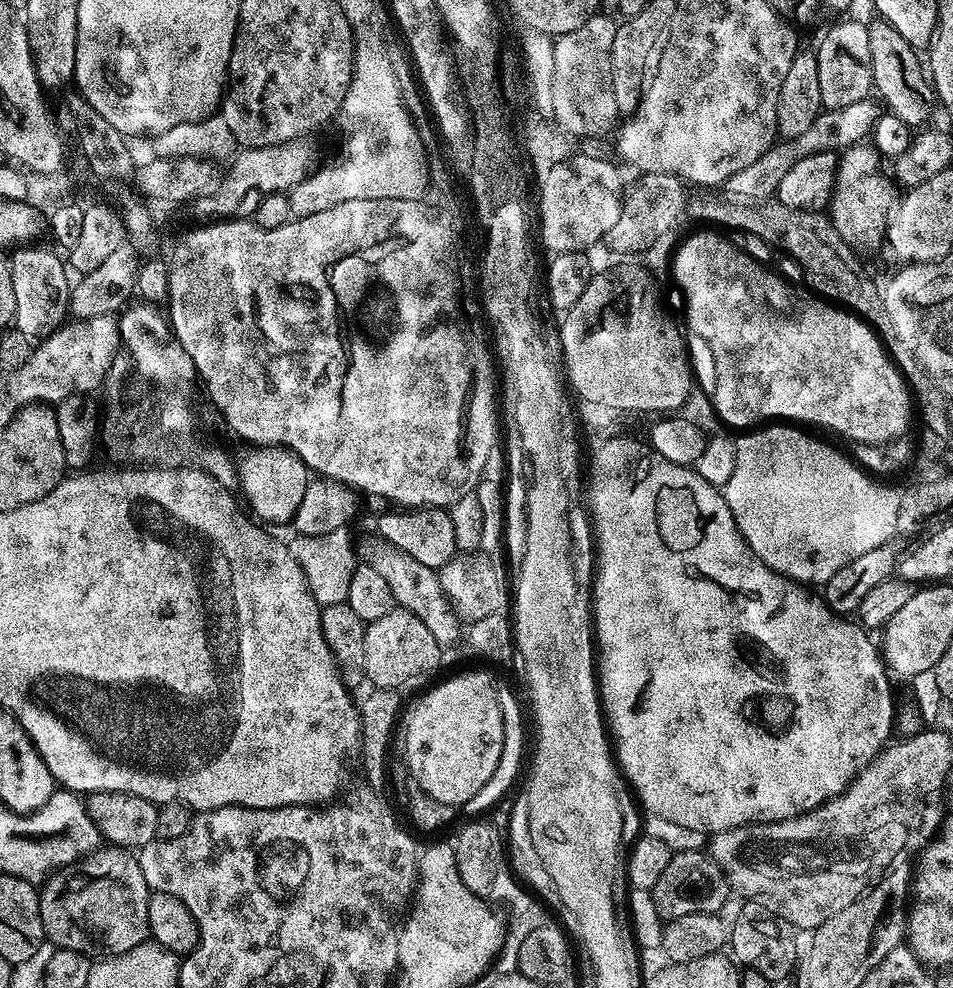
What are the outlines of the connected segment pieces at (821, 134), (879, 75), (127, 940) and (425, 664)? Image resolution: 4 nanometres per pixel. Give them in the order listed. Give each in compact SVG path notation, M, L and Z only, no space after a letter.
M869 98L862 102L854 102L854 106L842 106L842 110L824 110L810 122L810 127L802 130L798 138L773 145L768 151L761 154L758 162L746 166L746 170L740 170L738 174L732 174L726 178L722 186L723 191L731 197L747 200L750 202L764 202L776 195L776 188L782 182L786 170L794 166L796 160L810 154L829 152L831 150L843 150L861 143L870 130L871 125L876 123L882 115L882 108L875 99Z
M873 18L867 21L867 26L875 95L882 101L883 107L891 115L899 118L907 128L916 130L927 125L928 115L932 112L928 99L931 101L934 93L931 83L926 79L926 68L922 63L921 53L914 46L910 46L910 42L906 42L906 38L902 38L902 34L898 34L898 30L890 26L890 22Z
M101 846L94 852L88 852L72 864L65 868L58 868L47 880L43 881L39 889L40 894L40 913L42 914L42 926L44 935L56 948L65 948L66 950L78 950L81 954L89 958L103 958L106 956L117 956L126 954L126 950L134 950L134 946L145 943L149 939L148 931L148 898L150 889L146 878L142 878L139 859L131 851L117 848L115 846Z
M393 606L386 614L382 614L382 618L371 621L364 630L364 674L367 683L378 688L403 689L403 684L408 684L415 676L430 671L440 653L440 643L435 640L421 618L402 607Z

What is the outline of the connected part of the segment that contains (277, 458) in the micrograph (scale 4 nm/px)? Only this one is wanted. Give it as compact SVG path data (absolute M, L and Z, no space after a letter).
M252 446L247 450L240 460L240 488L248 499L251 515L268 526L287 525L296 513L302 494L306 494L310 479L308 468L287 448Z

